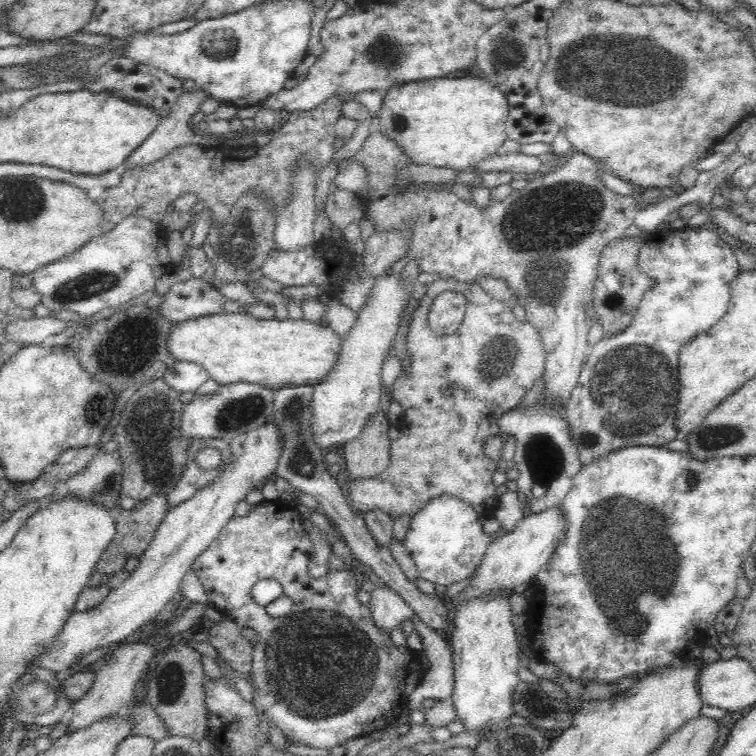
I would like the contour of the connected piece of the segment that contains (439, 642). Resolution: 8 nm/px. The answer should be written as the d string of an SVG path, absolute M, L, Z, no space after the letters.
M416 614L408 618L411 620L415 633L421 639L420 654L426 655L430 668L428 675L420 681L414 692L408 695L407 704L411 710L421 708L422 700L448 700L454 688L452 677L452 651L449 639L436 633L426 626Z

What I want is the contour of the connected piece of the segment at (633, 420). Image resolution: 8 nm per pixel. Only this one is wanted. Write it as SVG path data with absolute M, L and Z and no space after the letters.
M697 221L689 224L674 223L668 229L656 231L649 235L644 246L642 246L639 254L638 262L639 270L648 279L652 281L652 285L644 292L642 300L632 320L632 323L624 330L612 336L606 335L596 345L591 345L591 350L587 356L587 361L581 368L580 378L572 396L567 402L566 408L566 423L568 423L568 431L570 431L570 439L578 449L578 459L580 459L580 466L586 466L589 462L602 458L604 455L610 454L612 451L618 450L620 447L627 446L663 446L672 442L675 438L681 437L676 426L677 421L677 401L680 396L680 378L679 378L679 354L678 350L684 342L692 340L694 334L700 334L704 330L708 330L718 323L727 312L729 302L731 299L731 283L732 280L741 272L740 265L738 265L736 256L731 250L731 246L722 241L718 236L718 232L710 230L710 228L700 228Z

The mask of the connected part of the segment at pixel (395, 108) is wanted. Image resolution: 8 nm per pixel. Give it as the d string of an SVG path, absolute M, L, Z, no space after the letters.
M480 76L418 79L394 85L384 93L376 127L386 138L401 146L409 163L452 168L461 172L472 170L480 161L501 152L502 144L507 139L505 122L508 113L509 102L505 94Z

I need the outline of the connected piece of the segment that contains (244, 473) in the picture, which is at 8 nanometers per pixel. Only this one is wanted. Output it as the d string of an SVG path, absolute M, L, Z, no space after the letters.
M272 422L237 434L229 441L233 461L222 466L208 486L198 490L192 498L171 508L162 519L152 542L138 557L138 565L126 579L115 583L106 598L99 605L84 612L73 612L64 623L51 647L33 664L57 673L69 668L78 658L98 646L115 646L120 640L140 630L155 620L166 604L179 592L184 574L191 570L196 556L208 545L234 516L234 509L246 492L262 487L263 482L275 477L276 460L280 454L278 429Z

